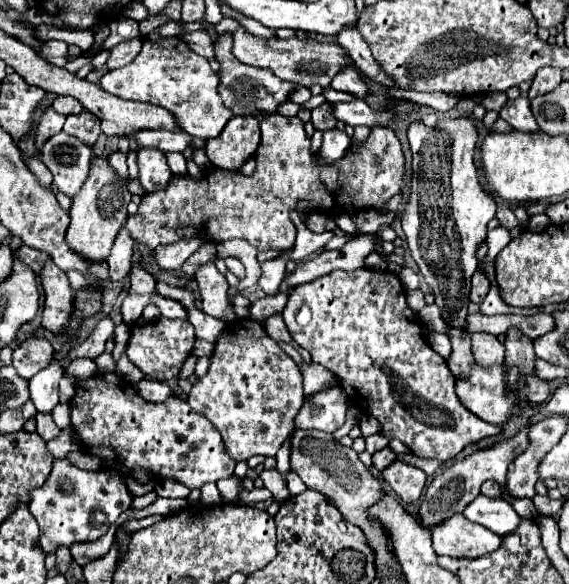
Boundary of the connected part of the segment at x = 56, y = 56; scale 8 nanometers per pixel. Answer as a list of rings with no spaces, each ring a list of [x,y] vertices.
[[[47,40],[45,50],[41,50],[39,54],[43,58],[47,58],[47,62],[51,62],[55,66],[63,68],[67,64],[67,60],[65,60],[65,56],[67,56],[67,44],[61,42],[61,40]]]

